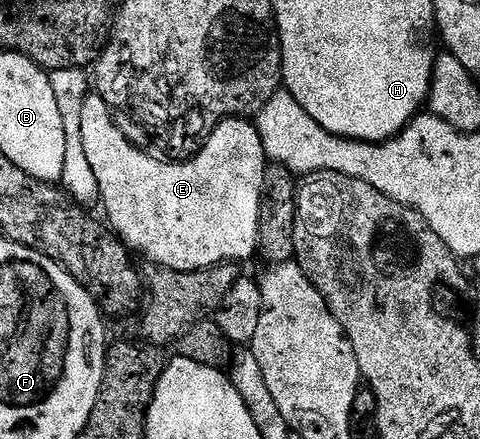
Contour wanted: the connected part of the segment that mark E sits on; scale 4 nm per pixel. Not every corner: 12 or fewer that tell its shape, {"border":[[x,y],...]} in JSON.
{"border":[[97,95],[80,139],[109,228],[194,273],[258,252],[268,158],[227,117],[183,165]]}

